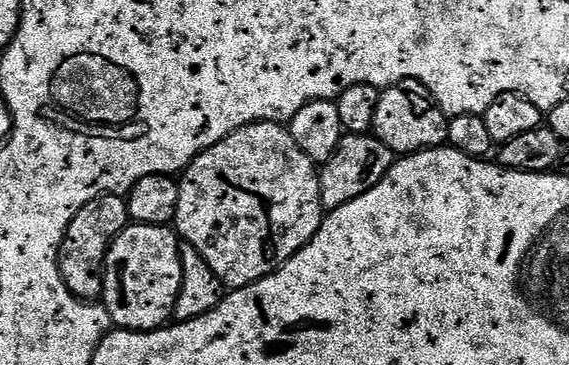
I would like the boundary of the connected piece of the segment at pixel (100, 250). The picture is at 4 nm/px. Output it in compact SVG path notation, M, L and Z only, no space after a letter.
M101 194L95 200L83 204L71 220L59 248L57 263L63 276L63 284L84 302L97 302L105 292L105 257L111 244L130 225L128 201L120 194Z

